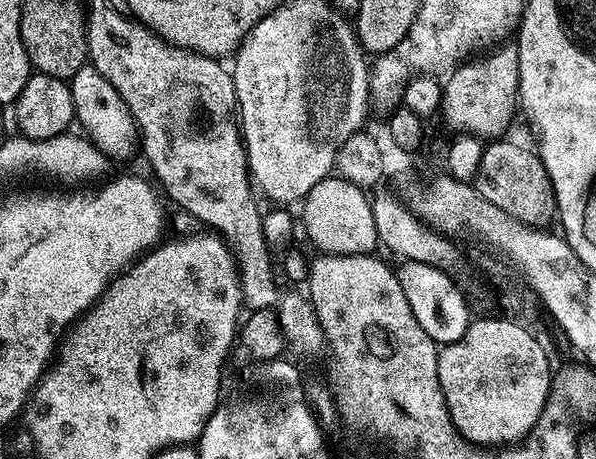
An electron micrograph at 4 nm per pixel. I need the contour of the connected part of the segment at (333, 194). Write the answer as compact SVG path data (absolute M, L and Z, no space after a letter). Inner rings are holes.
M331 176L314 186L303 202L300 222L311 242L321 253L349 256L371 255L379 245L369 195L354 183L339 176Z

